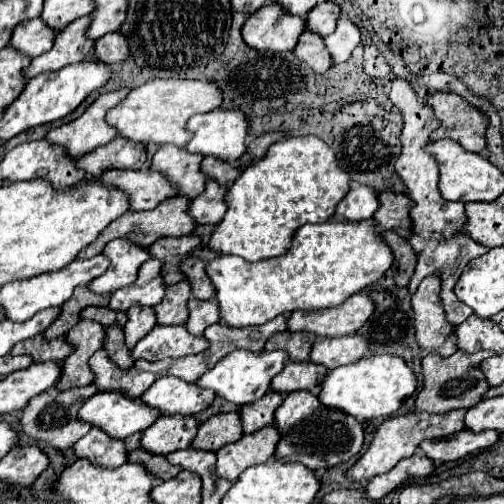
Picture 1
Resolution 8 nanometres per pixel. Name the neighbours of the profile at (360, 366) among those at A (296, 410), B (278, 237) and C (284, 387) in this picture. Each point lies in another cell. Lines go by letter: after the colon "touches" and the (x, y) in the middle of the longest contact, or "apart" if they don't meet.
A: touches (337, 409)
B: apart
C: touches (320, 383)

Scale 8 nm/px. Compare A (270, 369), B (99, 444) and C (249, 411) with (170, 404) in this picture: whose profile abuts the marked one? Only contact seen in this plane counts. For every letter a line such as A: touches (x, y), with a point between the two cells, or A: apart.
A: touches (205, 388)
B: apart
C: apart

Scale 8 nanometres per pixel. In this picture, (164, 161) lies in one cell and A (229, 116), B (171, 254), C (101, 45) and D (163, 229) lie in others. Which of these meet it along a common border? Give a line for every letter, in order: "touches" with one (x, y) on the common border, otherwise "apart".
A: touches (192, 153)
B: apart
C: apart
D: touches (183, 196)

